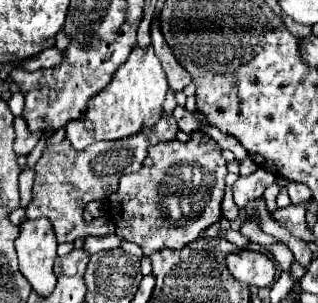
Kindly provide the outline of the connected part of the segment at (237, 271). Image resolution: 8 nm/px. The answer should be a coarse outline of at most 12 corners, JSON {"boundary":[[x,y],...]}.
{"boundary":[[252,249],[230,253],[234,279],[256,287],[272,285],[274,261]]}

